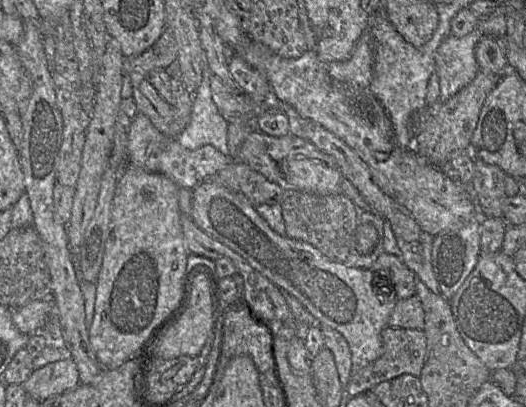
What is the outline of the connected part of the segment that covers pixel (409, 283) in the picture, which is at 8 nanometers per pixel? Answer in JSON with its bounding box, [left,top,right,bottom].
[371,252,416,299]

